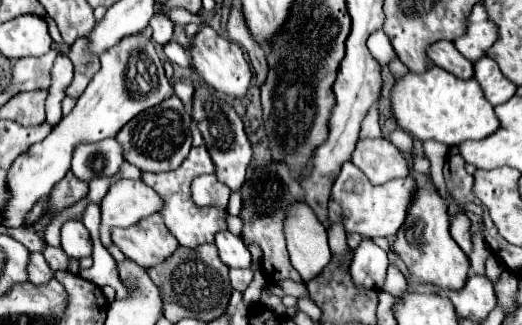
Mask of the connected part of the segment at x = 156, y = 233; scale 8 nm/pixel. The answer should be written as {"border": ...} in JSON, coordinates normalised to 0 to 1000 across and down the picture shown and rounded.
{"border":[[[295,655],[257,698],[215,705],[215,742],[230,772],[272,822],[299,822],[345,760],[337,729],[318,705],[310,662]]]}

